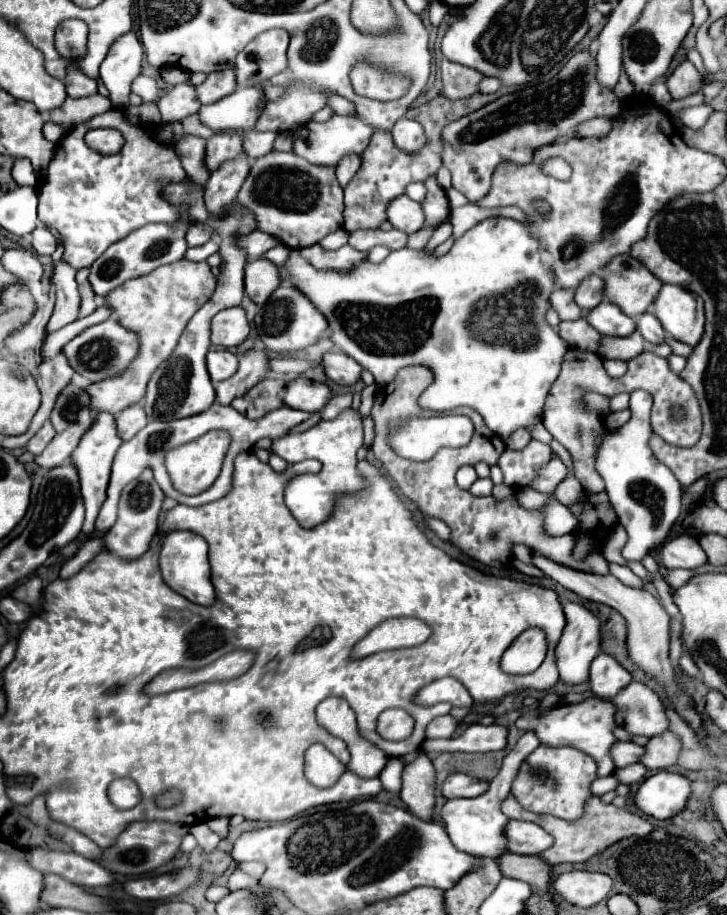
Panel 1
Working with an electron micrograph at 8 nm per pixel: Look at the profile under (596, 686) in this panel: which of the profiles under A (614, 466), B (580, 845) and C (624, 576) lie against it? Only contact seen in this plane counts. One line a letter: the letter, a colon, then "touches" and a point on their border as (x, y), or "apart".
A: apart
B: apart
C: apart

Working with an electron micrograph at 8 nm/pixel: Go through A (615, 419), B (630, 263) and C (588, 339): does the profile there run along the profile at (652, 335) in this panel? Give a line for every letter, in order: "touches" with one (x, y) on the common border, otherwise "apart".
A: apart
B: touches (642, 313)
C: apart

